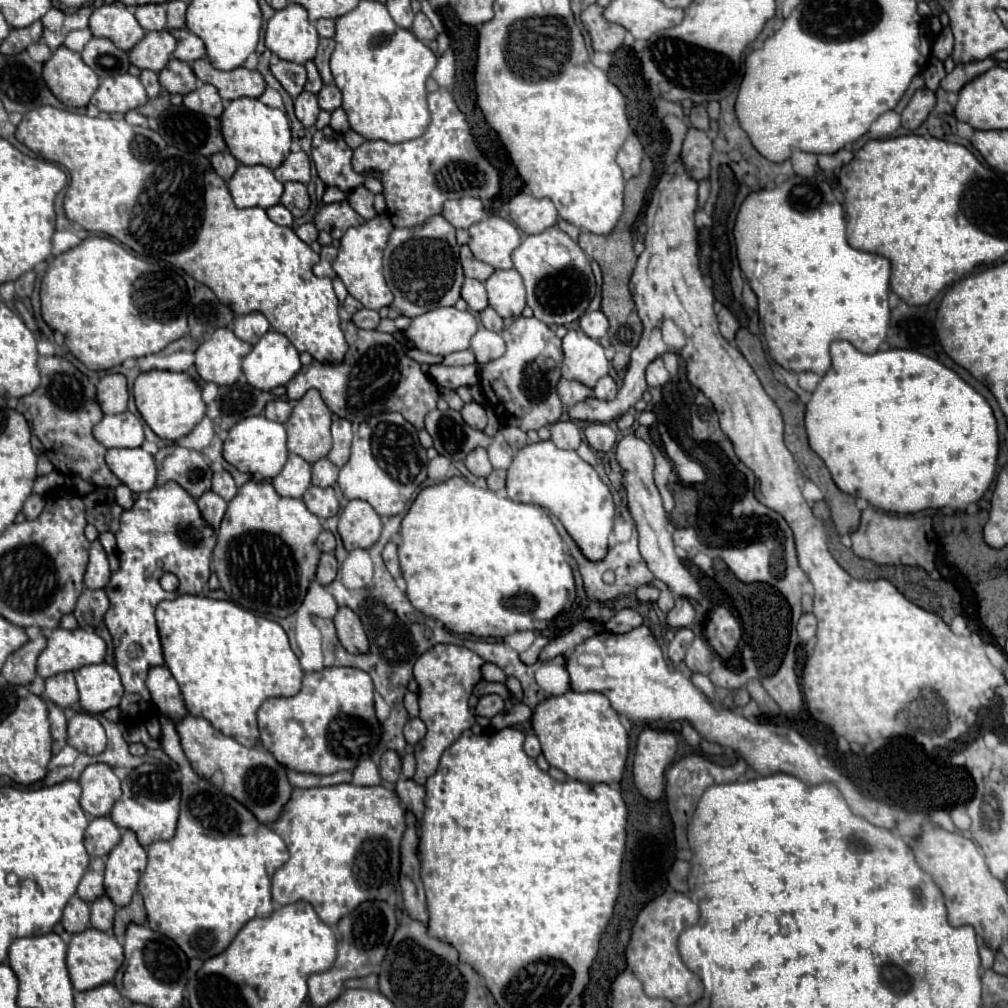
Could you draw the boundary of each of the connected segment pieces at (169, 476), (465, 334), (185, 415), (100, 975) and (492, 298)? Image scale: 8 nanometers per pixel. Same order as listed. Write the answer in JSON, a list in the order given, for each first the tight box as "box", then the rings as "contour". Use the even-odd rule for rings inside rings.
[{"box":[156,444,212,498],"contour":[[[172,444],[160,448],[156,454],[156,468],[158,468],[158,486],[168,480],[178,482],[192,498],[200,498],[204,492],[210,490],[212,470],[206,458],[184,446]]]},{"box":[406,306,478,356],"contour":[[[454,306],[434,308],[412,320],[406,336],[418,350],[448,356],[470,348],[470,338],[478,330],[476,316],[468,310],[460,312]]]},{"box":[132,370,206,442],"contour":[[[164,370],[142,372],[136,378],[132,392],[144,422],[154,430],[154,434],[170,442],[176,442],[178,438],[186,436],[206,416],[206,404],[200,396],[200,386],[186,372],[164,372]]]},{"box":[66,928,124,990],"contour":[[[88,928],[88,930],[72,936],[72,940],[68,944],[66,962],[68,962],[68,972],[70,972],[74,988],[90,990],[90,988],[96,988],[98,984],[108,984],[114,980],[116,970],[124,962],[124,952],[122,952],[122,946],[114,934],[102,932],[96,928]]]},{"box":[486,270,526,318],"contour":[[[496,270],[486,280],[488,290],[488,304],[502,316],[502,318],[516,318],[522,314],[526,306],[526,292],[522,284],[522,276],[510,270]]]}]

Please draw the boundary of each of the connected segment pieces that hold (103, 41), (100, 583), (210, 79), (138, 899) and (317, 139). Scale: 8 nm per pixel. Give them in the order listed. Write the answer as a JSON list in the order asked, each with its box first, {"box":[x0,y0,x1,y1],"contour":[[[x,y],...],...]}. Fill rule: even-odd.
[{"box":[80,38,128,76],"contour":[[[92,38],[80,52],[82,60],[100,76],[116,76],[128,72],[128,54],[116,48],[108,38]]]},{"box":[84,540,110,588],"contour":[[[98,540],[92,542],[90,546],[90,560],[84,576],[84,586],[86,588],[104,588],[110,580],[110,568],[108,568],[108,558]]]},{"box":[192,58,266,102],"contour":[[[200,58],[192,64],[192,70],[198,80],[216,86],[224,102],[230,102],[242,96],[258,98],[266,88],[262,74],[258,70],[248,70],[244,66],[224,72],[224,70],[216,70],[208,58]]]},{"box":[114,892,146,938],"contour":[[[136,892],[134,898],[132,898],[132,902],[130,902],[128,906],[122,906],[122,908],[116,910],[116,918],[120,918],[120,920],[116,920],[116,924],[114,924],[114,934],[116,934],[118,938],[124,934],[126,926],[128,926],[130,922],[134,922],[134,924],[146,924],[146,910],[144,910],[142,896]]]},{"box":[312,126,380,192],"contour":[[[330,126],[316,130],[312,138],[312,158],[316,172],[326,186],[336,186],[344,192],[352,192],[362,186],[366,176],[380,178],[380,172],[354,172],[352,168],[352,150],[344,142],[344,134],[332,130]]]}]

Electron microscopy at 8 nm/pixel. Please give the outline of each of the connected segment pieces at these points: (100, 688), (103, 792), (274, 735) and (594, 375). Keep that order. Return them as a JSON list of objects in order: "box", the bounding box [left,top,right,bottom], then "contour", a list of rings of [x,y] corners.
[{"box":[76,662,124,714],"contour":[[[104,662],[76,670],[76,684],[80,692],[80,706],[90,714],[118,706],[124,694],[118,670]]]},{"box":[80,764,122,816],"contour":[[[90,764],[82,776],[80,776],[80,786],[82,786],[82,796],[80,796],[80,806],[86,814],[90,816],[108,816],[114,802],[122,796],[122,788],[120,788],[120,780],[118,776],[112,772],[112,768],[108,764]]]},{"box":[258,668,380,774],"contour":[[[322,668],[304,674],[302,690],[290,698],[268,698],[258,710],[260,742],[274,758],[296,772],[334,774],[340,770],[354,770],[360,760],[372,756],[380,742],[380,722],[374,714],[374,686],[372,678],[358,668]]]},{"box":[562,330,608,388],"contour":[[[568,330],[562,338],[564,362],[562,378],[578,380],[590,388],[608,374],[608,358],[598,340],[586,336],[578,330]]]}]

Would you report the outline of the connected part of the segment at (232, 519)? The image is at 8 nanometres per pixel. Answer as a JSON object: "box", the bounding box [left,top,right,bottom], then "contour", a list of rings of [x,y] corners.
{"box":[214,480,322,618],"contour":[[[248,480],[238,490],[234,500],[228,502],[228,512],[222,518],[218,530],[218,540],[214,548],[214,570],[218,574],[222,590],[232,598],[232,602],[254,614],[270,618],[284,618],[294,614],[306,596],[308,584],[316,576],[316,566],[322,554],[316,546],[316,538],[320,532],[320,518],[308,512],[302,500],[280,496],[270,480]]]}

